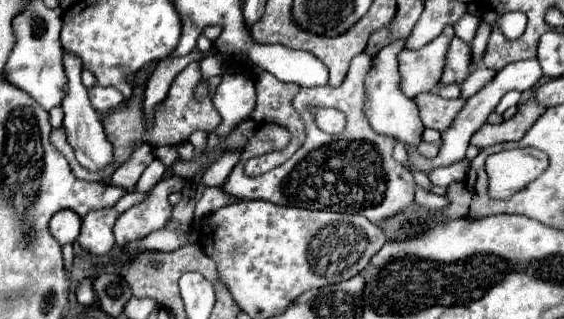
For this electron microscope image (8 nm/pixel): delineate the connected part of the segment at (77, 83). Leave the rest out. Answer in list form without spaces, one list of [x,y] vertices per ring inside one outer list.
[[[64,52],[62,56],[62,64],[64,64],[64,72],[66,72],[66,94],[62,100],[62,110],[66,114],[64,118],[64,128],[68,134],[68,142],[76,152],[76,160],[86,168],[86,170],[100,170],[106,164],[112,162],[112,144],[106,140],[102,122],[96,114],[96,110],[92,108],[90,100],[88,100],[88,90],[84,88],[82,80],[80,80],[80,72],[82,72],[82,60],[76,54]]]

